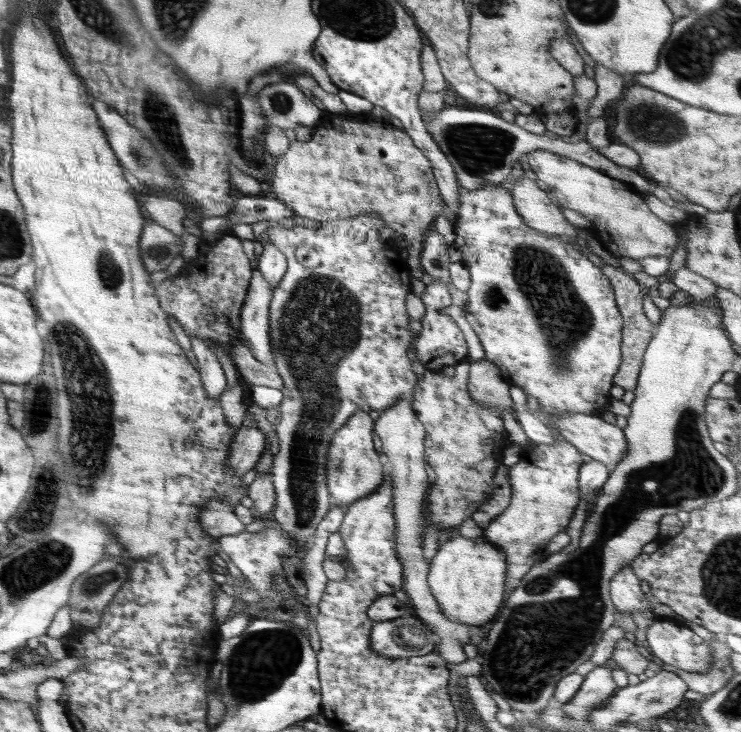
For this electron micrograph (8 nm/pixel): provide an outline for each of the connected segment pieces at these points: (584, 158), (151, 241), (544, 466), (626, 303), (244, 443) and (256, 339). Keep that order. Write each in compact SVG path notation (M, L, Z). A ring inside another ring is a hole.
M456 104L447 105L438 114L421 114L426 130L434 137L440 150L448 158L453 167L458 185L466 190L478 190L485 184L508 184L510 171L514 162L518 161L522 154L534 151L554 152L554 155L566 156L578 163L586 164L586 167L594 168L611 176L622 183L629 183L640 193L651 194L650 182L642 175L630 168L624 168L597 152L587 140L580 142L566 142L564 138L550 138L544 134L533 134L524 128L510 123L495 115L492 111L474 110Z
M151 222L142 230L139 240L140 259L146 270L162 272L182 252L182 237Z
M548 417L546 425L552 432L554 443L551 445L529 444L527 449L520 451L520 460L514 466L511 466L510 471L508 471L512 490L510 503L508 503L506 510L502 512L502 515L498 515L494 520L491 520L488 527L483 530L484 540L506 551L506 562L508 562L508 566L506 566L506 586L504 588L506 596L514 591L519 585L520 579L538 560L543 560L550 554L547 550L550 538L566 529L580 499L578 490L579 468L584 464L580 451L559 434L559 430L552 425L550 417Z
M602 262L602 272L608 278L611 288L615 295L615 302L620 311L623 325L621 332L621 357L622 362L618 368L618 372L614 375L613 384L620 385L625 390L634 390L637 386L639 372L644 360L645 350L654 336L654 328L652 321L646 317L643 311L643 293L641 292L640 283L633 276L627 274L624 270L614 268L606 262Z
M245 415L234 441L230 443L226 465L240 477L256 466L263 451L268 448L266 434L256 423L252 415Z
M254 268L240 315L240 334L248 342L253 357L274 369L269 311L272 296L270 284L264 280L261 272Z

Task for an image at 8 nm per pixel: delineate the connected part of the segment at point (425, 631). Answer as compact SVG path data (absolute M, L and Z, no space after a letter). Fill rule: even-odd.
M412 614L373 623L370 641L373 652L402 658L433 653L437 645L431 627Z

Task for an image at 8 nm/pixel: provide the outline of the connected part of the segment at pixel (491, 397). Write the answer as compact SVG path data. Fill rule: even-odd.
M488 359L469 363L467 389L474 403L505 409L515 407L510 398L510 383L496 364Z

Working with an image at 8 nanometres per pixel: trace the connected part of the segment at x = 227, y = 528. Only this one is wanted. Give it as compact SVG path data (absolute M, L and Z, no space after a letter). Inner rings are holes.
M210 500L198 514L202 529L212 537L232 536L244 532L244 525L235 515L230 504L222 500Z

